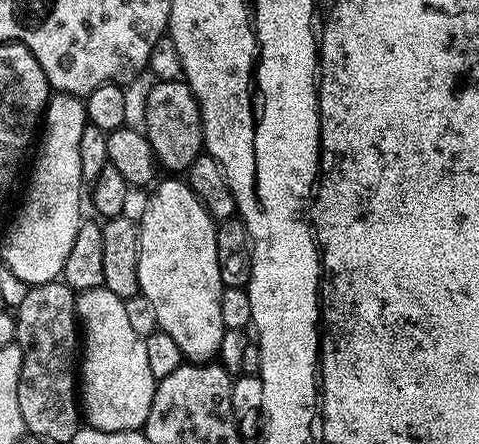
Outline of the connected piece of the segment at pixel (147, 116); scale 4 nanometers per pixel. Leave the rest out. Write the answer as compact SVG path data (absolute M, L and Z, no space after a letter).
M156 80L144 98L144 135L154 148L154 156L168 172L187 171L188 165L202 152L204 129L200 126L200 105L192 89L183 80Z

